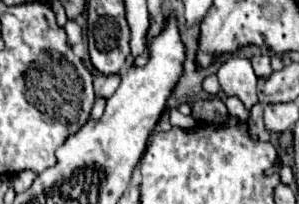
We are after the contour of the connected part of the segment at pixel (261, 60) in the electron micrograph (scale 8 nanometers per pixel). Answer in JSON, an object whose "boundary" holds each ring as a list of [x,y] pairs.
{"boundary":[[[257,54],[251,58],[253,62],[253,70],[257,76],[269,76],[273,70],[271,70],[271,58],[269,54]]]}

